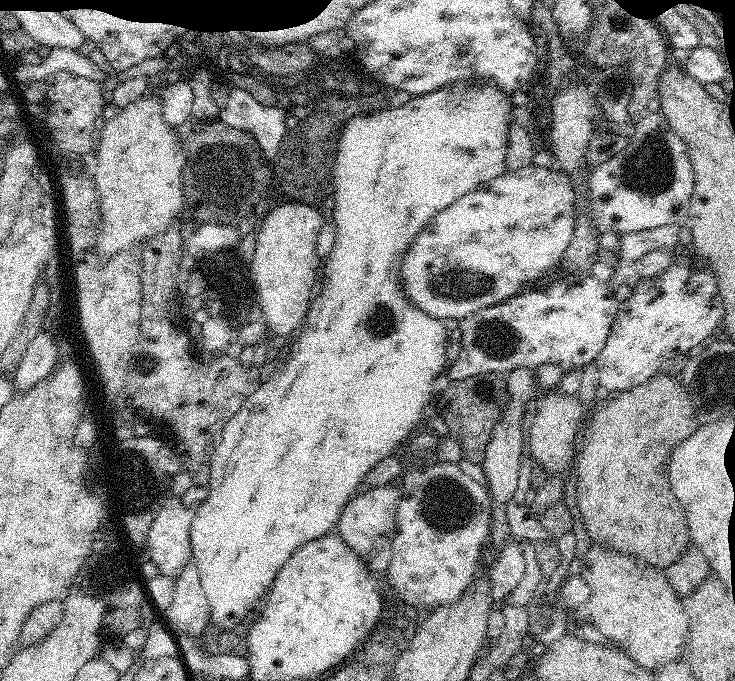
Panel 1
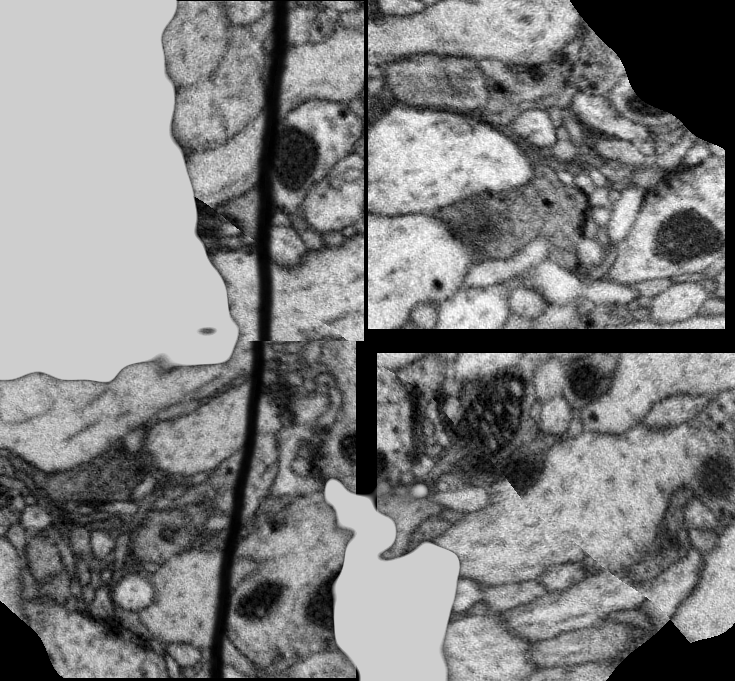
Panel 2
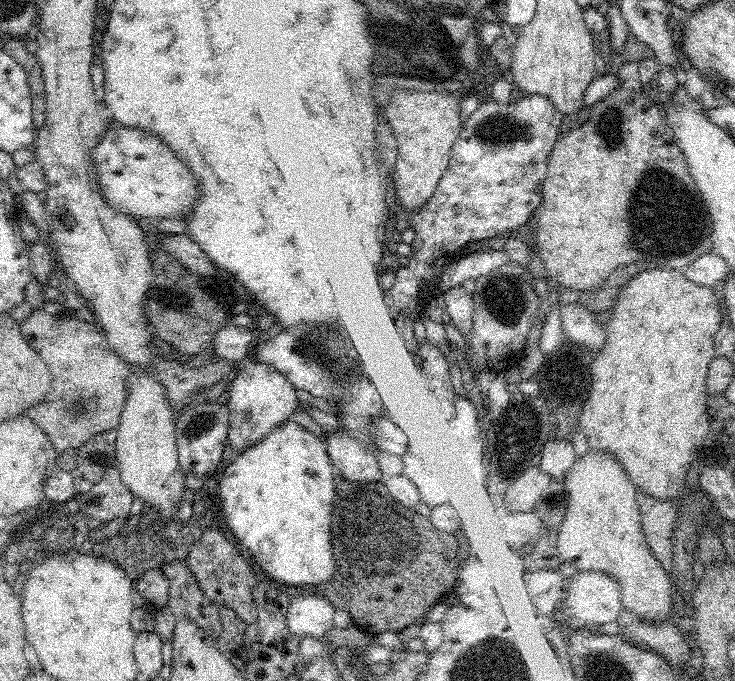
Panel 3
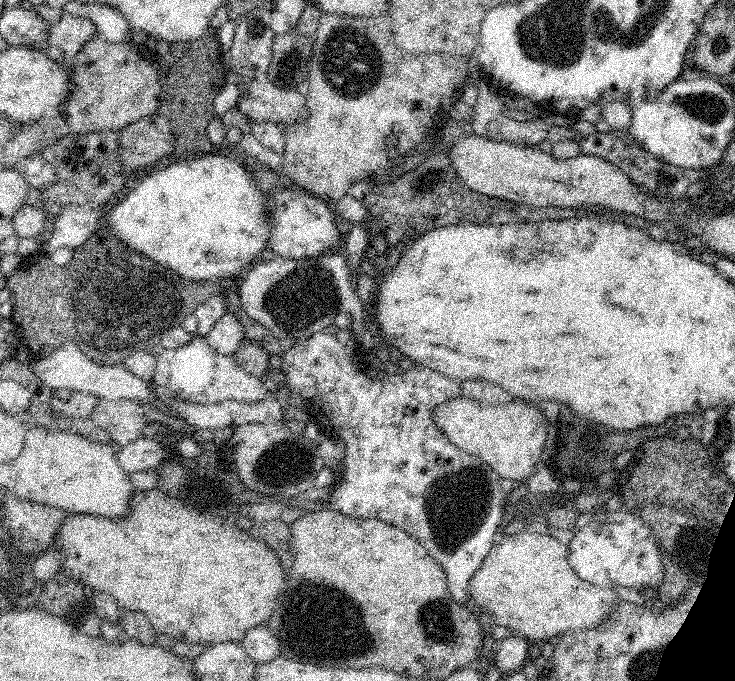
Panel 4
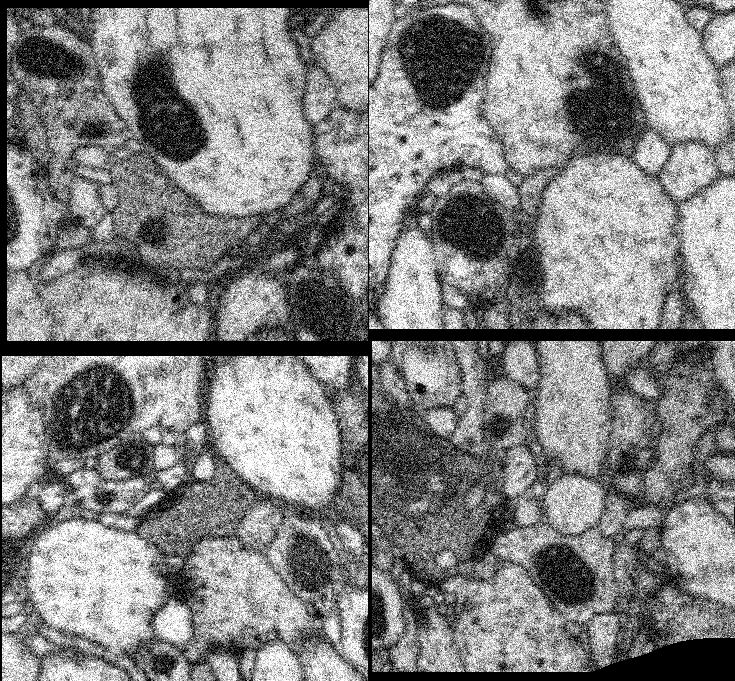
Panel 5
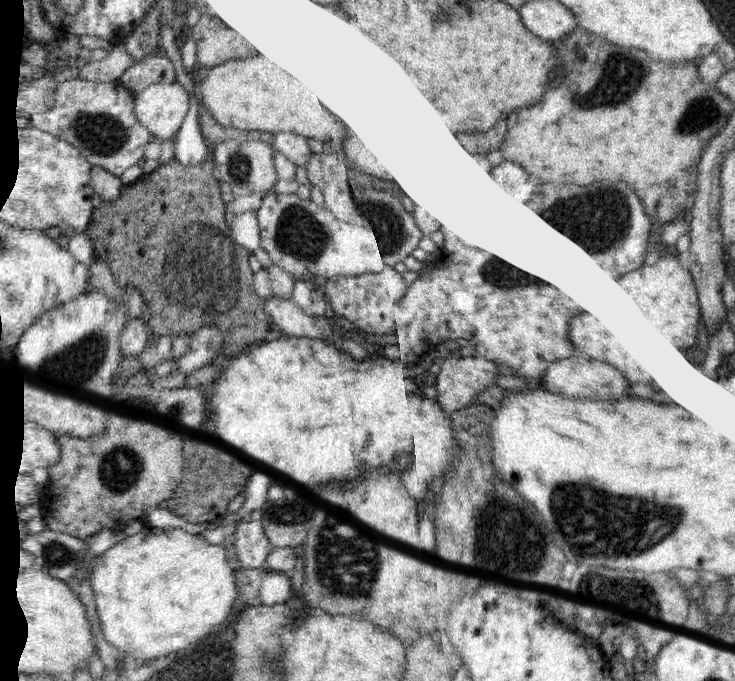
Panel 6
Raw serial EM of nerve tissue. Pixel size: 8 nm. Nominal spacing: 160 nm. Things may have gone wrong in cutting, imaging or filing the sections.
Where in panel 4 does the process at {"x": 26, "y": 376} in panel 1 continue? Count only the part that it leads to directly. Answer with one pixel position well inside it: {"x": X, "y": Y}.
{"x": 259, "y": 644}

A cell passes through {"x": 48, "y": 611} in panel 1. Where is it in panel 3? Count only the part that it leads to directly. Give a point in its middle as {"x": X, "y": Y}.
{"x": 656, "y": 519}

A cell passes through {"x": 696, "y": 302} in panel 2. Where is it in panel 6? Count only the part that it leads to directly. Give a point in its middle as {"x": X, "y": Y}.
{"x": 163, "y": 106}

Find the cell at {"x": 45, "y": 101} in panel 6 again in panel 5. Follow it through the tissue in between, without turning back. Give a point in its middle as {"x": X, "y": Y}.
{"x": 604, "y": 629}

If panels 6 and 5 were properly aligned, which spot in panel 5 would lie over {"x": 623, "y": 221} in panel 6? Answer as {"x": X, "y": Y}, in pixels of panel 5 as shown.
{"x": 441, "y": 37}

